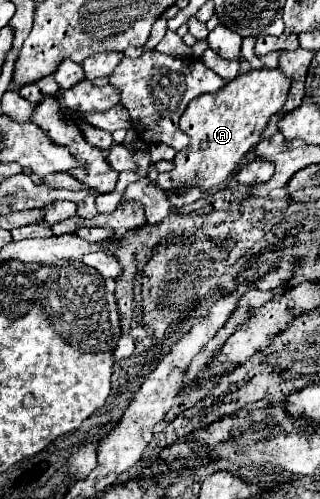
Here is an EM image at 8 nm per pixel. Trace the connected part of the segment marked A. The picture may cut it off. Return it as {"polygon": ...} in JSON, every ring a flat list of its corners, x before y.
{"polygon":[[263,67,239,73,217,93,205,93,193,99,187,105,179,123,181,131,189,135,191,143,181,149,173,159,173,183,183,181,187,183,187,187,197,185,203,191,209,191,227,181,227,177,237,169,245,153,261,141,261,133,267,127,269,117,285,105,289,87,291,79,283,71]]}

